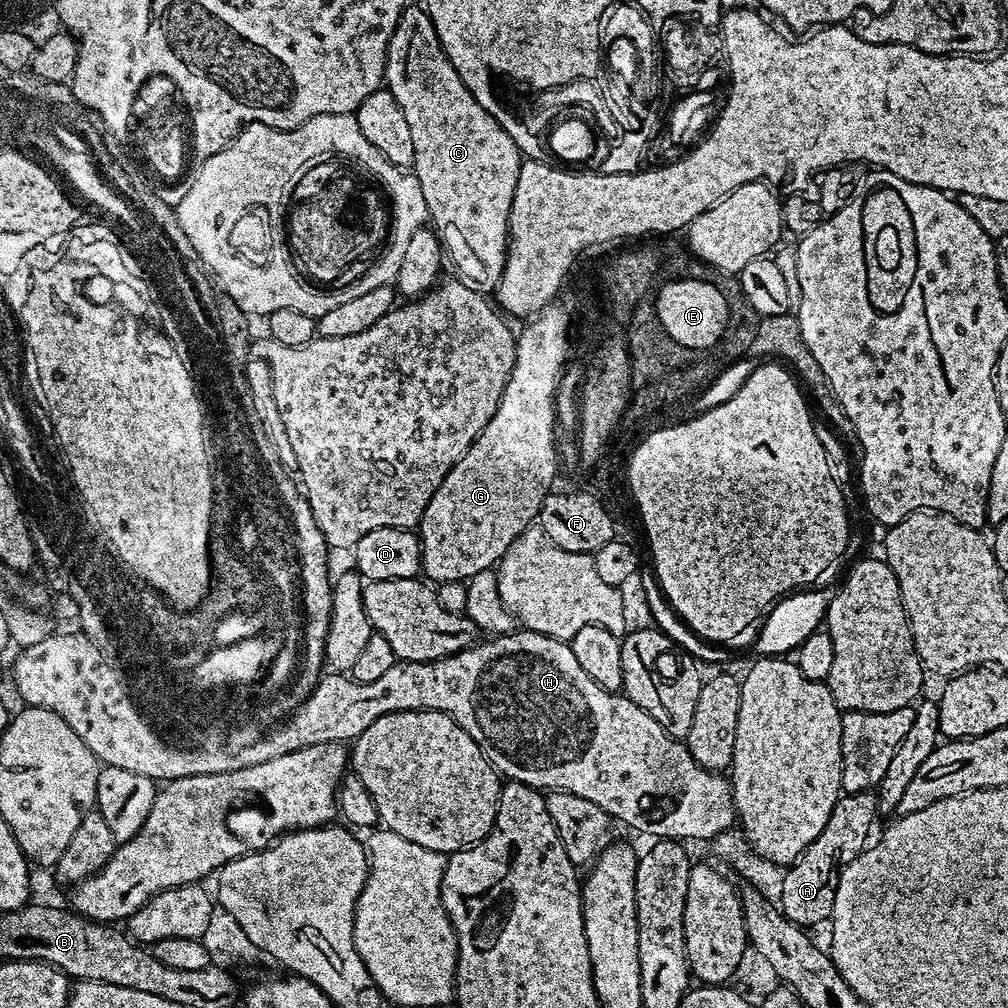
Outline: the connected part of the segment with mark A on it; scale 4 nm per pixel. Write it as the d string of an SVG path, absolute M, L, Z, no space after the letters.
M875 791L841 795L830 818L826 818L822 834L818 834L818 838L814 838L814 842L802 850L794 863L784 868L782 898L778 903L784 917L805 930L811 929L811 924L820 924L823 920L825 923L831 917L838 878L847 864L854 862L854 858L858 858L869 847L868 835L872 832L876 816L878 817L878 801Z

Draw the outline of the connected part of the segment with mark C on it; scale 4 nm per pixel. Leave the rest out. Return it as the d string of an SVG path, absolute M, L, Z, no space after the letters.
M409 6L404 9L404 12L398 18L398 26L388 43L388 57L384 67L384 78L386 91L394 94L398 106L402 106L402 114L406 114L406 123L409 124L410 134L414 137L414 171L418 178L418 188L422 190L422 198L426 198L428 219L431 227L442 241L447 255L448 252L452 255L453 266L461 272L457 273L467 283L477 290L495 289L502 278L504 267L506 266L506 258L508 257L508 219L514 202L514 190L518 186L522 149L516 145L514 138L510 138L510 134L506 134L506 130L502 130L502 126L498 126L498 122L494 122L494 118L490 118L490 114L486 114L486 110L482 110L482 106L478 106L474 94L470 94L470 90L466 90L466 82L462 82L462 78L458 78L458 70L454 70L454 66L450 66L450 58L446 58L446 54L442 50L440 39L434 30L434 22L428 17L428 13L423 7Z

